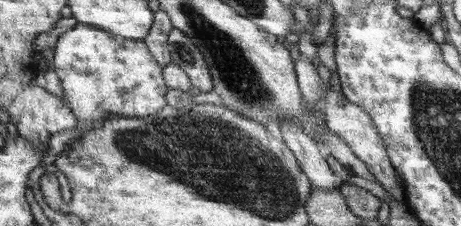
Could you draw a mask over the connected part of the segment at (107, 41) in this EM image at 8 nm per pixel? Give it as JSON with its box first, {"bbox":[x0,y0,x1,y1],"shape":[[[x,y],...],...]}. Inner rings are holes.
{"bbox":[52,22,169,122],"shape":[[[78,22],[57,38],[53,52],[55,55],[52,69],[61,80],[63,100],[81,122],[104,122],[109,114],[143,118],[157,114],[167,106],[169,89],[163,82],[163,67],[153,60],[143,40],[123,38],[121,35],[117,36],[98,27]]]}

